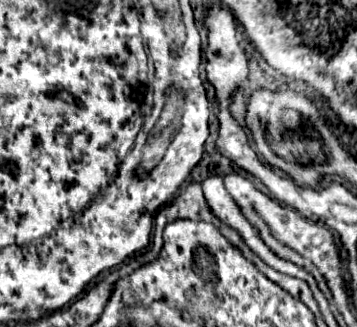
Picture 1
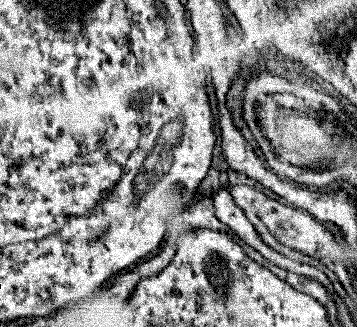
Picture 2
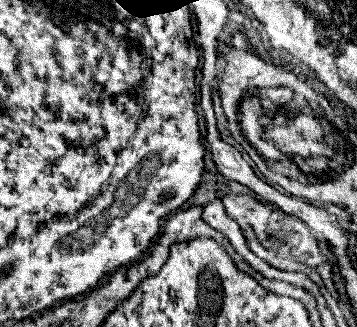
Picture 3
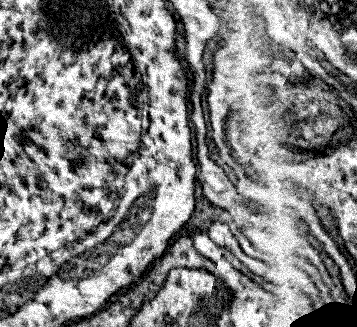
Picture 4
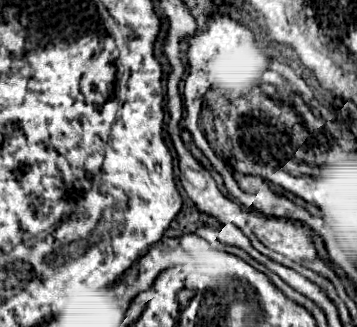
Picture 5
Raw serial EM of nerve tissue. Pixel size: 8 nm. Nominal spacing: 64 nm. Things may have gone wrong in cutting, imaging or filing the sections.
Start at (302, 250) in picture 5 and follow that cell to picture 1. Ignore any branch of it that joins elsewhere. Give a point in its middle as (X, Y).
(312, 241)

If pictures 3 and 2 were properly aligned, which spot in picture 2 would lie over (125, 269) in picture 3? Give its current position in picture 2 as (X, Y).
(131, 272)

